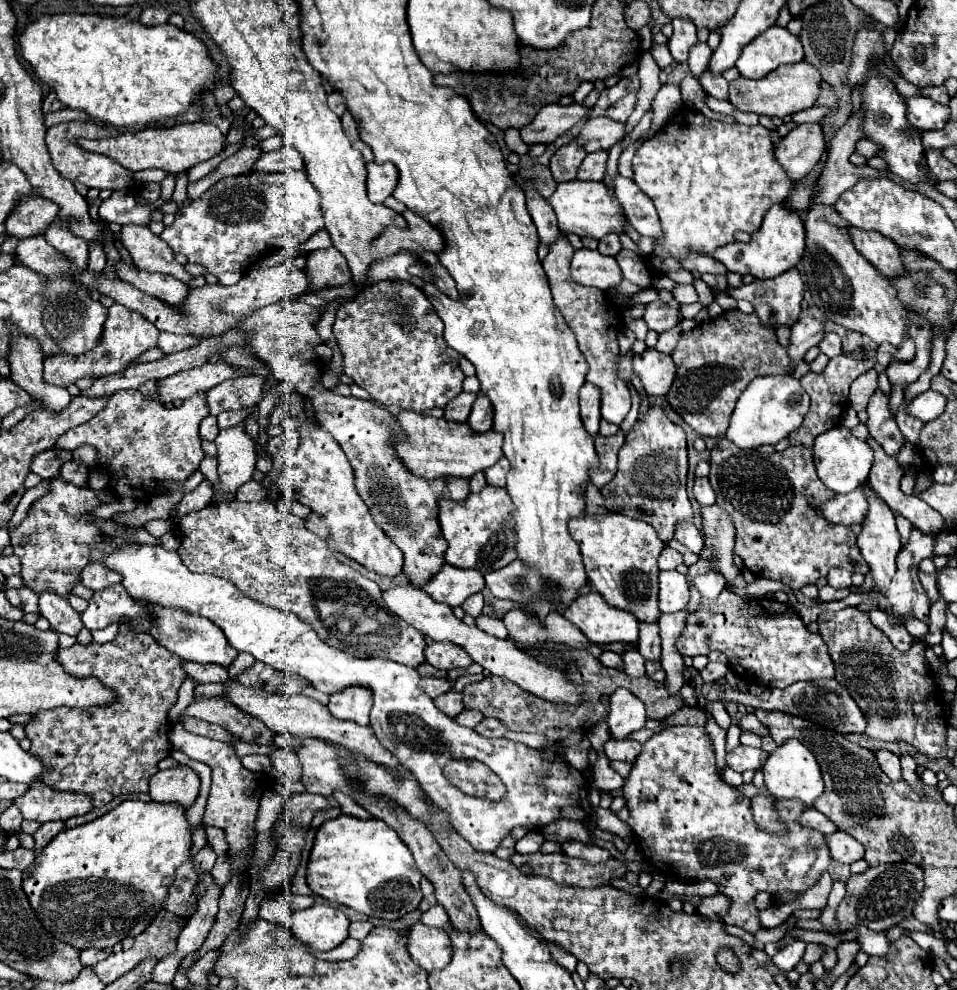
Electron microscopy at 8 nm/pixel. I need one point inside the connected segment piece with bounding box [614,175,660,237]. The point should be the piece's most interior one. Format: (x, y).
(639, 210)

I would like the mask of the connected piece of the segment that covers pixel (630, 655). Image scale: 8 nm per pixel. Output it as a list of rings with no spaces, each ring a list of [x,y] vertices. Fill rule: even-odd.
[[[626,651],[622,655],[624,659],[624,671],[632,677],[642,677],[644,675],[644,657],[640,657],[638,651]]]

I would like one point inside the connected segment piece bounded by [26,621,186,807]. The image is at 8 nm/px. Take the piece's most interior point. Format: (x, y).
(103, 751)

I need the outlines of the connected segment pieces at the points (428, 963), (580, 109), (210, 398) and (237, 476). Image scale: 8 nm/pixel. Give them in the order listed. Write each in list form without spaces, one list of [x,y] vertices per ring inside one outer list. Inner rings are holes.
[[[416,923],[408,933],[408,953],[416,965],[428,973],[450,963],[450,935],[446,929]]]
[[[558,103],[544,105],[544,109],[538,111],[534,121],[520,129],[520,137],[526,145],[534,145],[534,143],[548,145],[566,131],[570,131],[580,119],[586,117],[588,117],[588,109],[580,103],[572,103],[566,107]]]
[[[260,377],[228,379],[206,391],[208,409],[212,415],[218,415],[228,409],[254,407],[262,399],[262,391],[264,391],[264,379]]]
[[[248,417],[234,427],[222,429],[214,439],[218,447],[218,483],[214,485],[210,505],[232,497],[238,487],[252,479],[256,469],[256,445],[246,431],[246,421]]]

